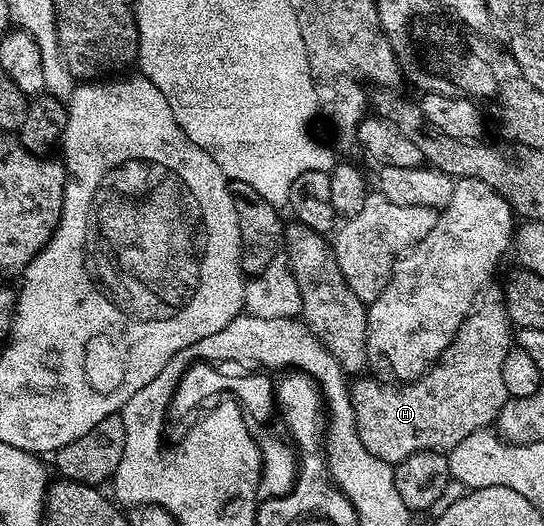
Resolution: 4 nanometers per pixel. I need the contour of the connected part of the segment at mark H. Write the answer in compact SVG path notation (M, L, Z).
M503 303L483 304L464 321L448 349L419 380L401 384L360 380L351 385L356 429L374 458L395 466L419 452L446 454L462 438L495 425L497 414L510 399L502 382L502 362L510 351L510 321Z

